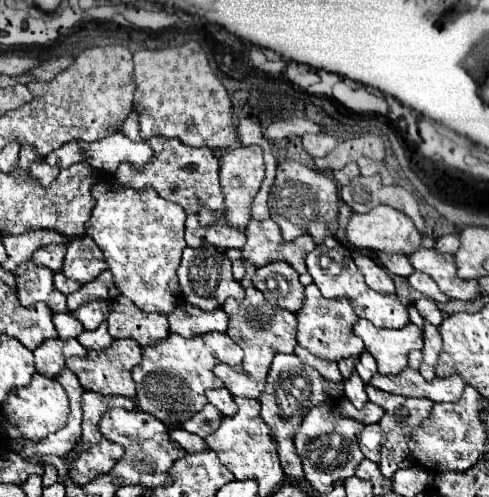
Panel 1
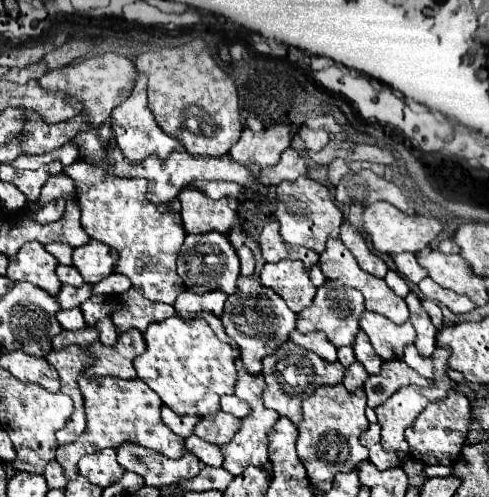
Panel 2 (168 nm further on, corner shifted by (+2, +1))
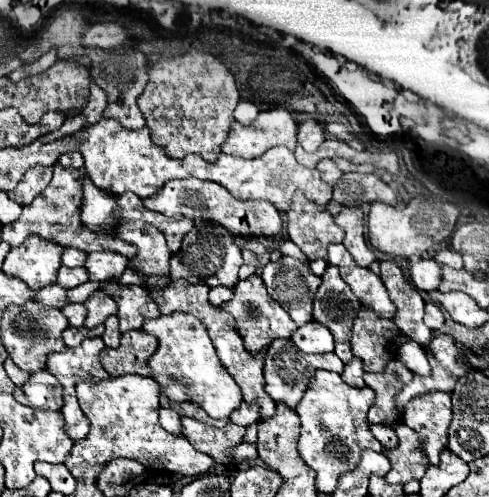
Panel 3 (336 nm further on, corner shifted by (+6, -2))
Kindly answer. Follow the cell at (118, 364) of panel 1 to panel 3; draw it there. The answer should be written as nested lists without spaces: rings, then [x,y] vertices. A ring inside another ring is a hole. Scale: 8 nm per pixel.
[[[130,330],[122,334],[120,346],[116,350],[104,348],[100,352],[100,360],[110,376],[120,376],[126,372],[150,376],[152,372],[146,366],[146,358],[154,354],[156,348],[158,342],[154,336],[146,334],[144,330]]]

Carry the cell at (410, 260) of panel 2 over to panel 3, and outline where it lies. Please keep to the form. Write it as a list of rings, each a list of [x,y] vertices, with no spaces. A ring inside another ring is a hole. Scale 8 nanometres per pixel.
[[[416,260],[408,264],[410,280],[418,290],[436,290],[440,284],[440,266],[434,260]]]

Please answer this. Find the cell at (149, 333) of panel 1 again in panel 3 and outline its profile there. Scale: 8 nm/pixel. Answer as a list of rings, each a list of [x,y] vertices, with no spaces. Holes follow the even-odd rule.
[[[108,282],[102,286],[106,294],[110,294],[118,306],[118,320],[120,320],[120,332],[128,330],[140,330],[146,318],[158,318],[160,310],[152,296],[144,292],[142,286],[122,286],[116,282]]]

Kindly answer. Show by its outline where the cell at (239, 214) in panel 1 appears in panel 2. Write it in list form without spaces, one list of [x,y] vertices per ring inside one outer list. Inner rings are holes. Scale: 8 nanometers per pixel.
[[[290,123],[272,125],[258,133],[246,127],[240,141],[230,147],[230,157],[238,163],[256,163],[260,167],[268,167],[280,159],[280,153],[290,147],[290,141]]]

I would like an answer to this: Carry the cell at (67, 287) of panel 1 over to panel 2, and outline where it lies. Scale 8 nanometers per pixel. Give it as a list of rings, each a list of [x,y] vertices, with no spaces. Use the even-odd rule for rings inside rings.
[[[58,265],[56,273],[58,273],[58,279],[60,279],[62,283],[66,283],[66,285],[74,285],[74,287],[82,287],[82,285],[84,285],[84,279],[82,279],[80,271],[78,271],[76,267],[72,267],[72,265],[70,265],[70,267]]]

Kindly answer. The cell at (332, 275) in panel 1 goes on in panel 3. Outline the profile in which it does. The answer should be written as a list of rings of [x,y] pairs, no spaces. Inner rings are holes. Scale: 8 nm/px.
[[[342,244],[328,246],[328,264],[340,268],[340,276],[352,288],[354,296],[362,302],[362,306],[372,308],[372,312],[380,318],[392,320],[396,316],[396,306],[388,298],[380,276],[376,276],[368,268],[360,268]]]

